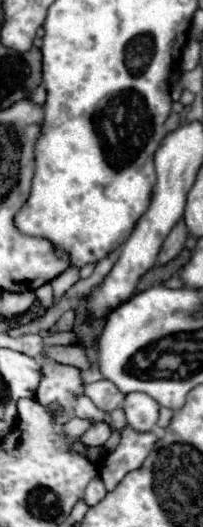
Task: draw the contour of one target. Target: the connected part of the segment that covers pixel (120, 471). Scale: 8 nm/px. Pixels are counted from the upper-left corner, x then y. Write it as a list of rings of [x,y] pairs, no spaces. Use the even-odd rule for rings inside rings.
[[[125,426],[121,430],[119,446],[109,452],[99,466],[99,476],[105,482],[105,488],[115,490],[115,486],[125,478],[125,474],[137,470],[155,442],[157,436],[153,432],[137,432],[131,426]]]

